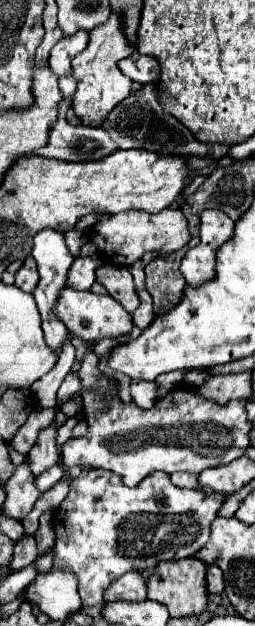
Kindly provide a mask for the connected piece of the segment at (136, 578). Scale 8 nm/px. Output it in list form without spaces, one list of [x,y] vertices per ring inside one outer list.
[[[129,571],[117,583],[111,583],[105,591],[105,601],[145,601],[147,599],[147,581],[141,573]]]

